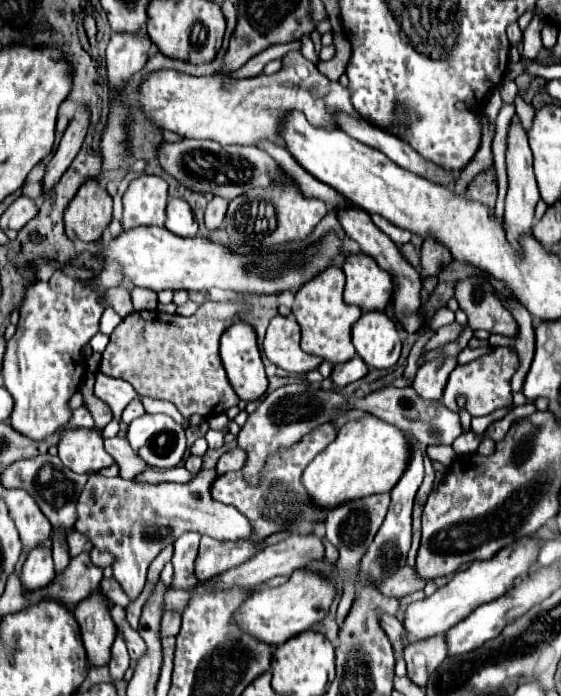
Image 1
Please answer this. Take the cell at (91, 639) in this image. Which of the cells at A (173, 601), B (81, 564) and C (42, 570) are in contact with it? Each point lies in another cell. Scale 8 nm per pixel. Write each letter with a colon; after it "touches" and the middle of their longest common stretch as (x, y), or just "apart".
A: apart
B: touches (82, 599)
C: apart

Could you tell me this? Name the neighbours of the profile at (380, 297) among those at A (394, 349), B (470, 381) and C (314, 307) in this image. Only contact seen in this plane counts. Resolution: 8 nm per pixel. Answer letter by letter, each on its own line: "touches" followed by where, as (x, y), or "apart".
A: touches (374, 310)
B: apart
C: touches (343, 292)

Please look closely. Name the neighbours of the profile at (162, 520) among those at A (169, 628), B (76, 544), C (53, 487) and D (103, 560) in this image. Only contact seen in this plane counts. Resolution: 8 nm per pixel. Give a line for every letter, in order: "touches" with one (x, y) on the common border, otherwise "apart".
A: apart
B: touches (85, 535)
C: touches (77, 502)
D: touches (108, 552)

